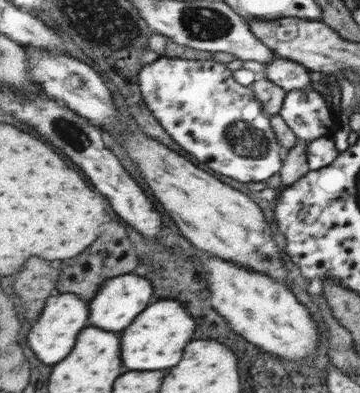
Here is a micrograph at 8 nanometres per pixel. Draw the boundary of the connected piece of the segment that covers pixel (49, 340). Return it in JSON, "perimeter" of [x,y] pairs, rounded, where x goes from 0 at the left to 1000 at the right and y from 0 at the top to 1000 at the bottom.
{"perimeter":[[[186,746],[169,756],[142,756],[114,817],[81,852],[81,878],[97,883],[97,898],[136,929],[158,929],[181,919],[219,873],[219,852],[231,837],[253,827],[253,776],[208,746]]]}

